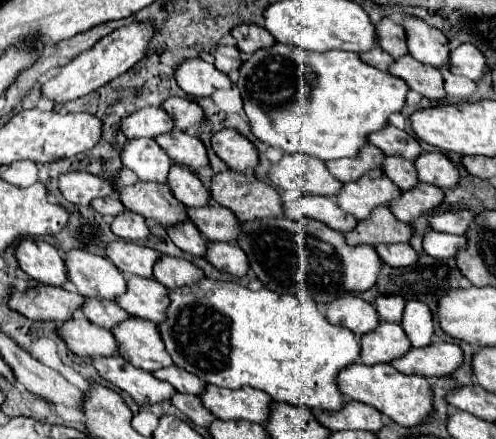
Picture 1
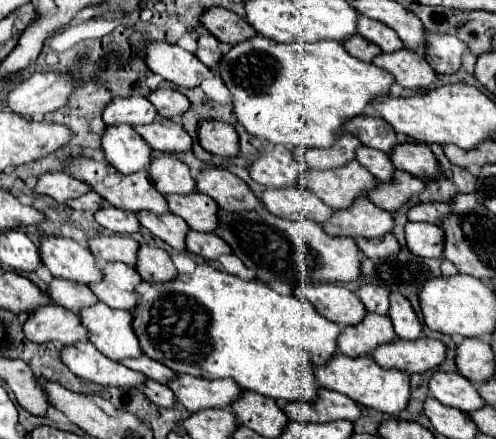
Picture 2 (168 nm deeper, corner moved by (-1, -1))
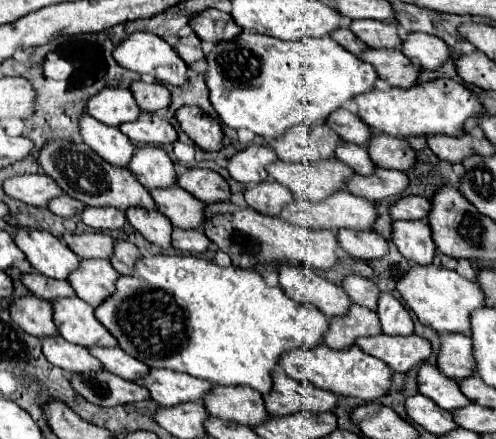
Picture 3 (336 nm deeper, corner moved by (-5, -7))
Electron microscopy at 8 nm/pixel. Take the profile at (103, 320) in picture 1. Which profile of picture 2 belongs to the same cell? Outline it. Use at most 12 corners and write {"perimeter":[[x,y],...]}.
{"perimeter":[[52,278],[46,294],[72,312],[96,304],[80,282]]}

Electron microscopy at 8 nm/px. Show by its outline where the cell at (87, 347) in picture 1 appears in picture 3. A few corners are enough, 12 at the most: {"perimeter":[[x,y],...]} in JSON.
{"perimeter":[[36,296],[14,298],[10,316],[30,336],[58,336],[54,308]]}

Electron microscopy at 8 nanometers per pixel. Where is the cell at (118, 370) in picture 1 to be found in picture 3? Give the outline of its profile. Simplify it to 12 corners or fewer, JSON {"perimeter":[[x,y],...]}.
{"perimeter":[[62,336],[42,340],[44,356],[70,374],[104,372],[88,348]]}

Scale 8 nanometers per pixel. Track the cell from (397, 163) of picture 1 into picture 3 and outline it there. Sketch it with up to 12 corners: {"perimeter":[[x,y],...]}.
{"perimeter":[[340,144],[336,158],[356,174],[372,176],[376,166],[366,148]]}

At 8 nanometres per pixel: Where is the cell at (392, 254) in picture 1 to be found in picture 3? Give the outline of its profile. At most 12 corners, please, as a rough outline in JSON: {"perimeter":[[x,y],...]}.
{"perimeter":[[338,232],[338,244],[360,260],[388,254],[378,232]]}

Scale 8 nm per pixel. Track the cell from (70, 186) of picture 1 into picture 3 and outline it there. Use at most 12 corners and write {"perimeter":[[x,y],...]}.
{"perimeter":[[44,174],[14,176],[4,192],[24,204],[48,208],[62,196],[60,186]]}

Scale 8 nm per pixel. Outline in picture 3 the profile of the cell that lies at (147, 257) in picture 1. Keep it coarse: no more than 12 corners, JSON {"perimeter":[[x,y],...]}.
{"perimeter":[[64,234],[80,258],[110,258],[108,234]]}

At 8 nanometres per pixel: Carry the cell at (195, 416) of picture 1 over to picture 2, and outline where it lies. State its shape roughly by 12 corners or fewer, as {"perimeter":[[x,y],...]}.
{"perimeter":[[144,380],[140,390],[156,406],[174,406],[166,384]]}

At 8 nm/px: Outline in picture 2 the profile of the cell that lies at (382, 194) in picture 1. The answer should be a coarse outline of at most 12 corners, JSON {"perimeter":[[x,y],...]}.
{"perimeter":[[358,162],[306,168],[298,182],[340,210],[378,180]]}

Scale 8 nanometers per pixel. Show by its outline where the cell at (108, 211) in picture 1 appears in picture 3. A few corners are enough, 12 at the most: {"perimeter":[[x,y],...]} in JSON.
{"perimeter":[[70,196],[52,200],[50,210],[62,218],[84,210],[80,200]]}

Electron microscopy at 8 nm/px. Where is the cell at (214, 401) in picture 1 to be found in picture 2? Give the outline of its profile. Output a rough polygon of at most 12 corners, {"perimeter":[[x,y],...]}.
{"perimeter":[[178,374],[168,382],[188,412],[230,406],[240,396],[232,378]]}

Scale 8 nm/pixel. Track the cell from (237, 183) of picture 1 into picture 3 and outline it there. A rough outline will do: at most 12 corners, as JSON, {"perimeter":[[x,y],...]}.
{"perimeter":[[190,168],[178,186],[206,204],[230,202],[230,184],[214,170]]}

